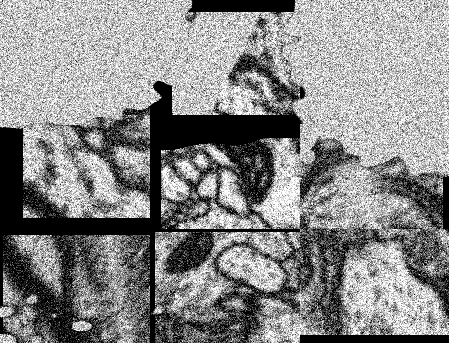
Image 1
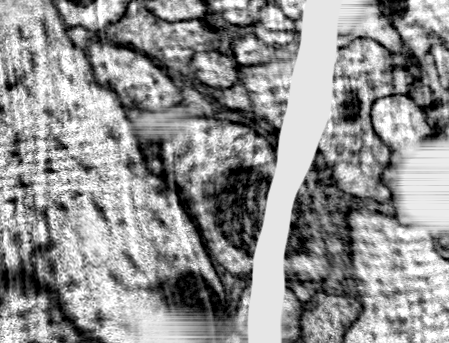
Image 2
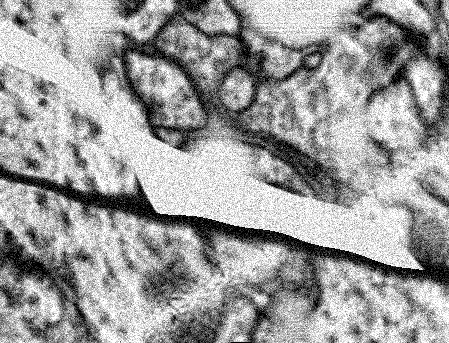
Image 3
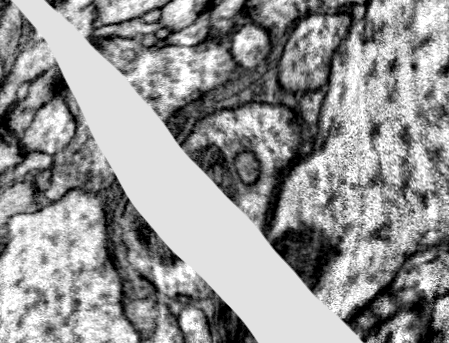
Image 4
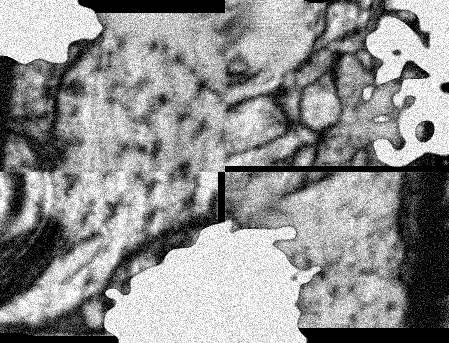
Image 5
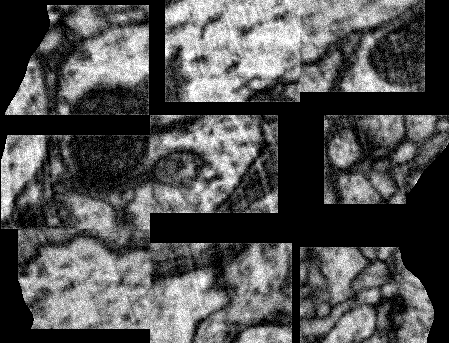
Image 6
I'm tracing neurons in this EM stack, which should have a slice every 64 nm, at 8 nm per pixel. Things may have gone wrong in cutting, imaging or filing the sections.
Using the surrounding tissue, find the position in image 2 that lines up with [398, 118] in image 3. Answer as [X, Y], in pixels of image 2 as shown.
[399, 117]

